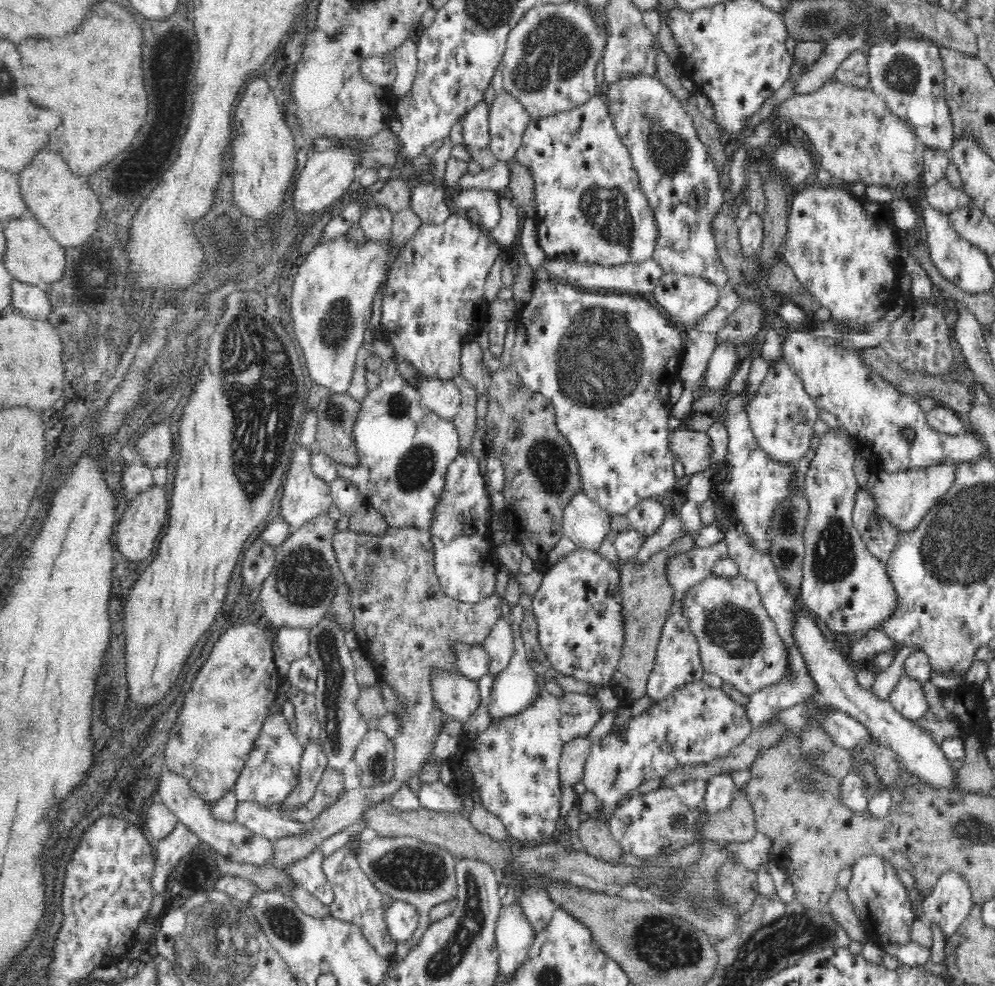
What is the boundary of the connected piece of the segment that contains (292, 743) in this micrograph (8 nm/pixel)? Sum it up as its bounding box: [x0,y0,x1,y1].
[235,715,303,807]

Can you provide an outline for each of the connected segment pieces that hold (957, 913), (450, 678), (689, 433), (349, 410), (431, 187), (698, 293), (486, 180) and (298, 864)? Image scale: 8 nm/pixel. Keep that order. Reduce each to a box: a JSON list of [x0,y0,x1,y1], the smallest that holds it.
[[922,870,974,937],[428,664,481,723],[668,408,716,479],[313,393,359,467],[409,180,451,224],[649,272,721,329],[450,163,508,193],[281,848,334,905]]

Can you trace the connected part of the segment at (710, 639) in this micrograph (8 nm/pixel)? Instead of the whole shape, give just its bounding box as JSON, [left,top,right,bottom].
[685,575,795,695]

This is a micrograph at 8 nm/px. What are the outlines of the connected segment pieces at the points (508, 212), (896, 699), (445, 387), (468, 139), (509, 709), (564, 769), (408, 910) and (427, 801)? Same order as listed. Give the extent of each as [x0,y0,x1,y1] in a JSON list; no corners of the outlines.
[[487,196,521,248],[887,671,929,720],[421,377,462,420],[459,98,489,148],[488,660,538,718],[558,738,591,790],[386,900,422,943],[417,780,463,813]]

